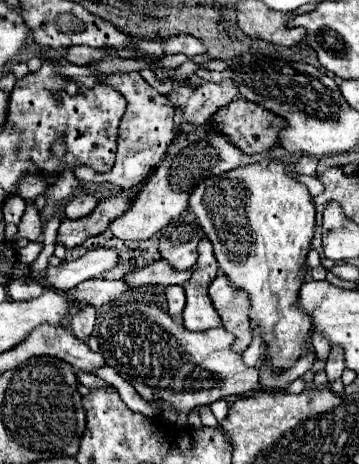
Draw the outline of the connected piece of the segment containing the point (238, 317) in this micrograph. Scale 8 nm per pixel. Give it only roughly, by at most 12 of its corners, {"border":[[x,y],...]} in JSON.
{"border":[[226,274],[210,284],[210,298],[236,336],[234,352],[252,342],[248,292]]}

